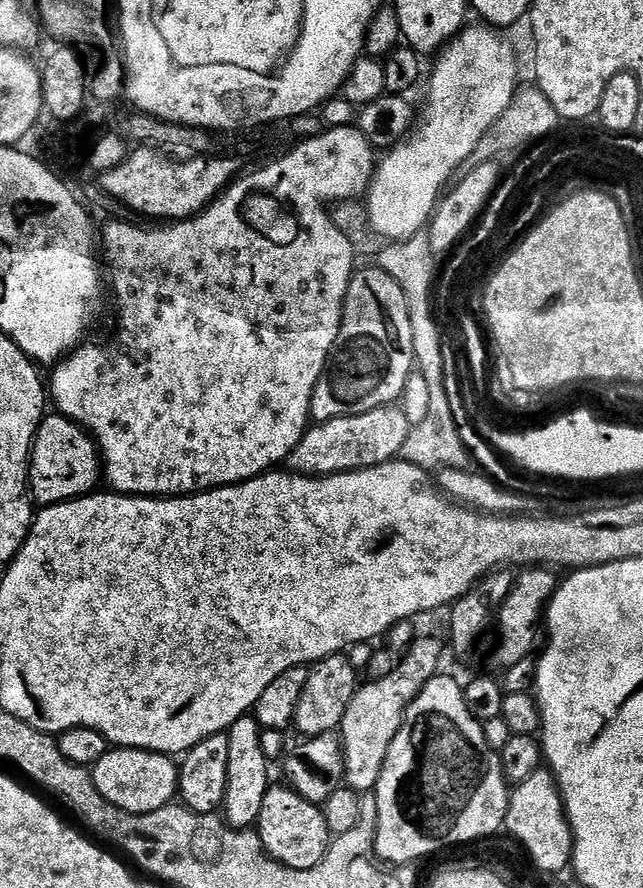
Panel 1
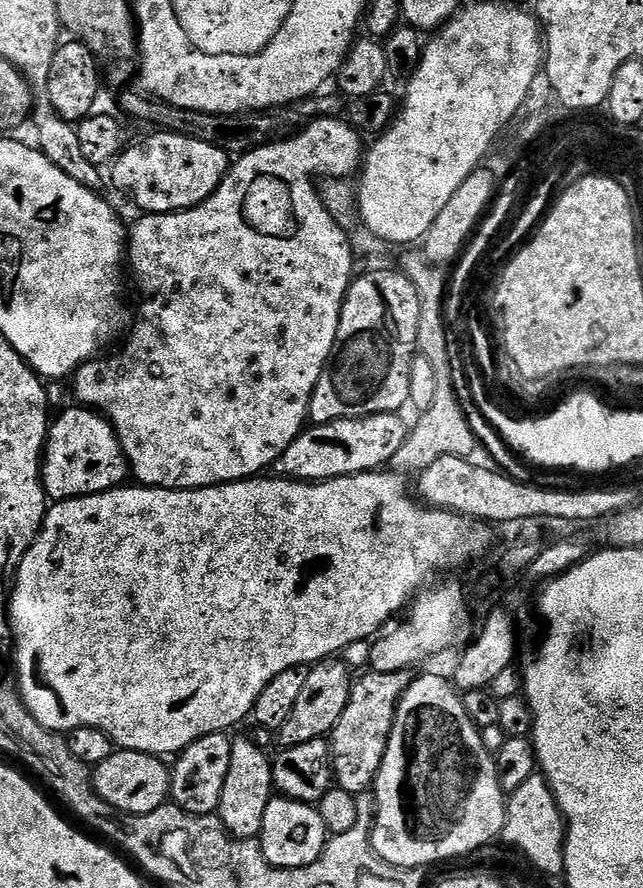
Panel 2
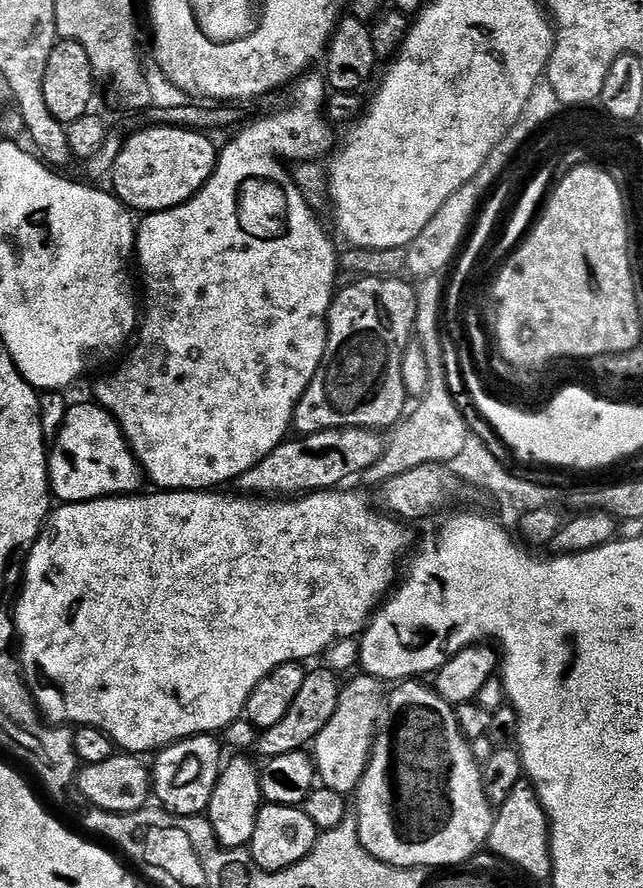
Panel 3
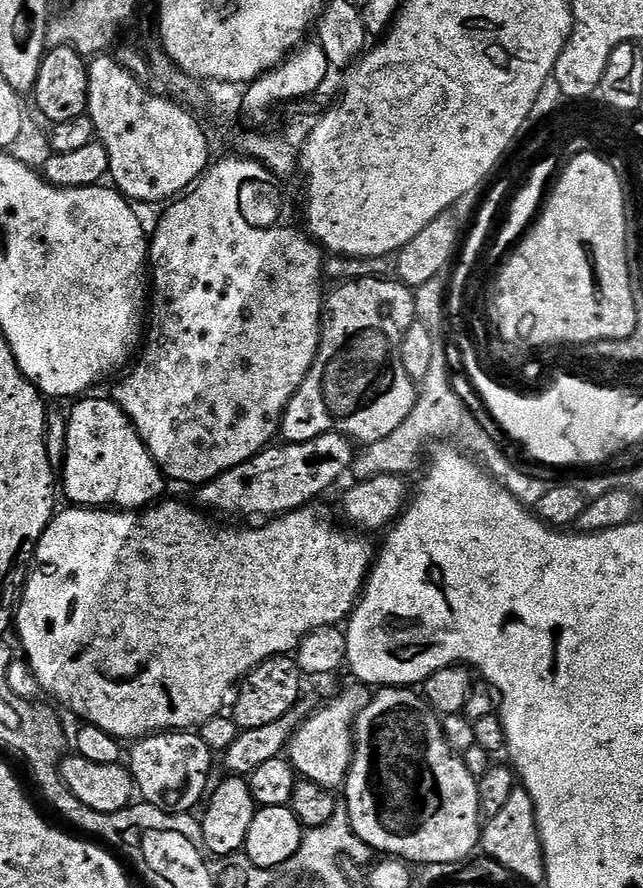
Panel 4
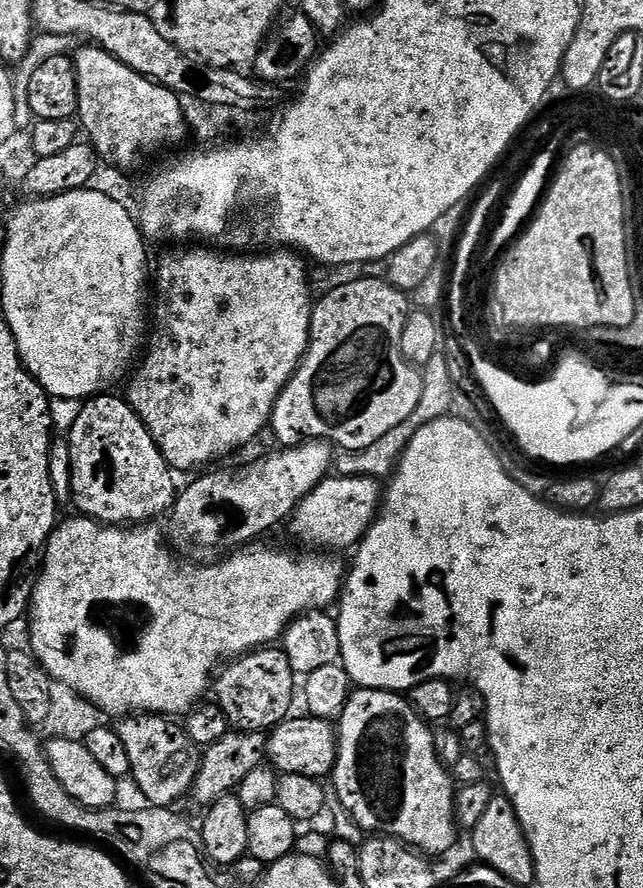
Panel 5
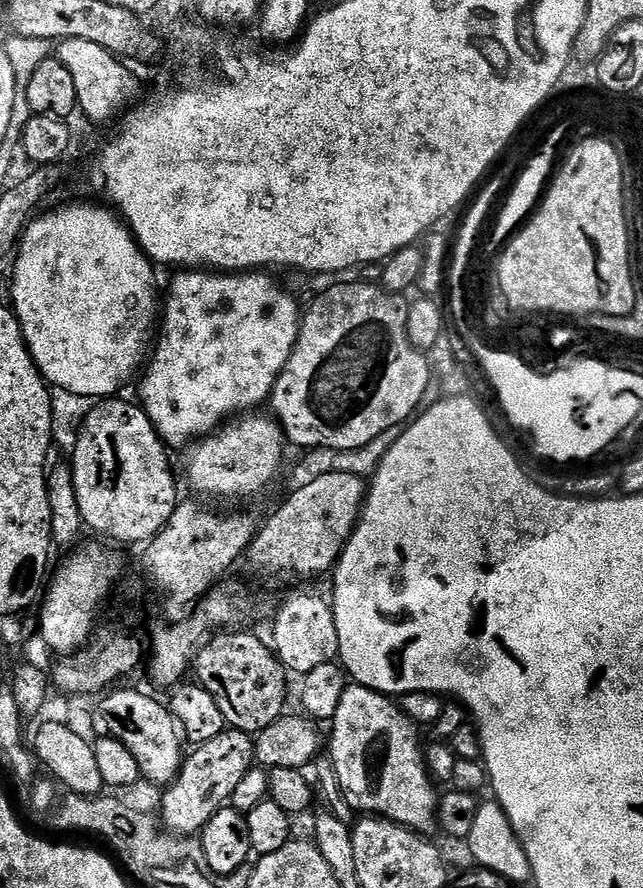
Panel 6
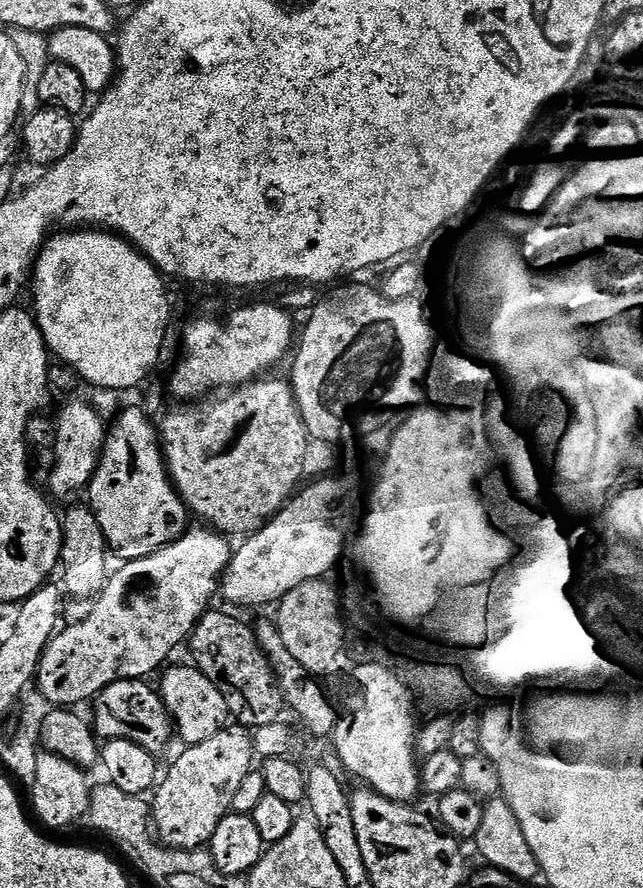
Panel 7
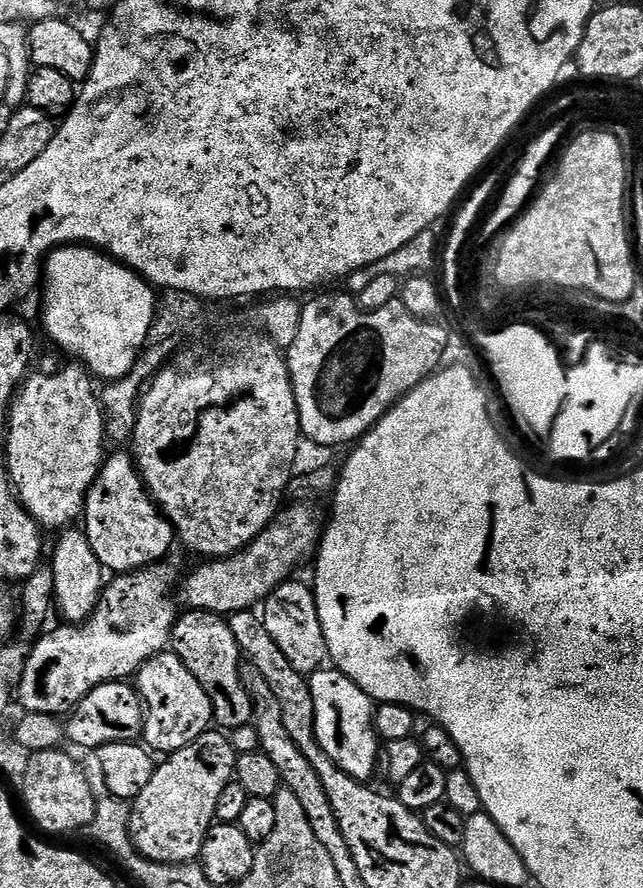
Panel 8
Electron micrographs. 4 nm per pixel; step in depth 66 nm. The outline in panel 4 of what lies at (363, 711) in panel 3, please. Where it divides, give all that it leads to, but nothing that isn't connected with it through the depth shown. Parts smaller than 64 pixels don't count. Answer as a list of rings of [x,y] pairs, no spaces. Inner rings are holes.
[[[352,682],[352,685],[343,690],[327,701],[328,706],[317,714],[315,711],[300,724],[286,749],[287,759],[297,775],[329,790],[343,787],[348,777],[355,748],[356,720],[372,697],[371,689],[359,682]]]

